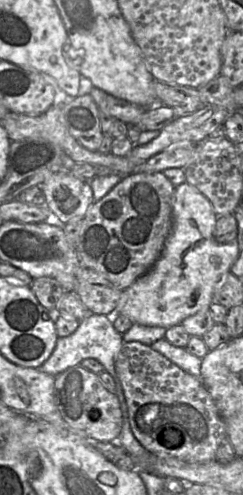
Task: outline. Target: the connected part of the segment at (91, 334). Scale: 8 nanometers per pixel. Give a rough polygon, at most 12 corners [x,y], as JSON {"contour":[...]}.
{"contour":[[91,314],[58,337],[37,369],[56,377],[98,360],[122,389],[114,363],[123,342],[111,316]]}

